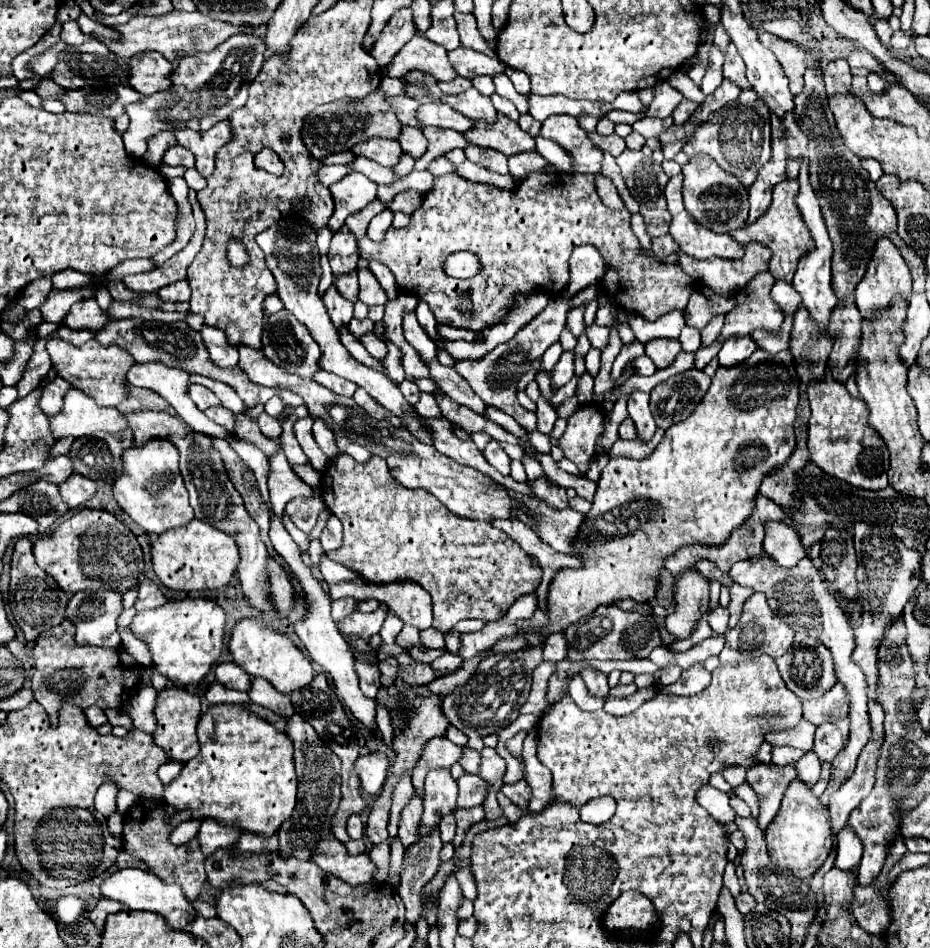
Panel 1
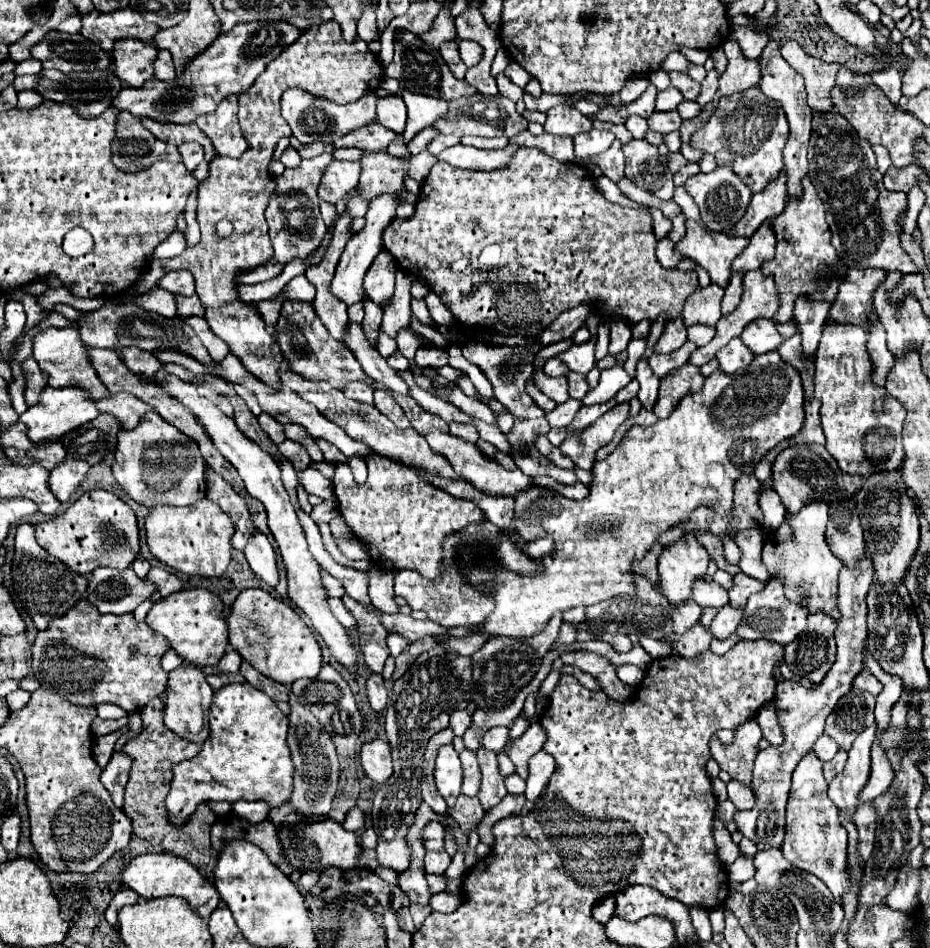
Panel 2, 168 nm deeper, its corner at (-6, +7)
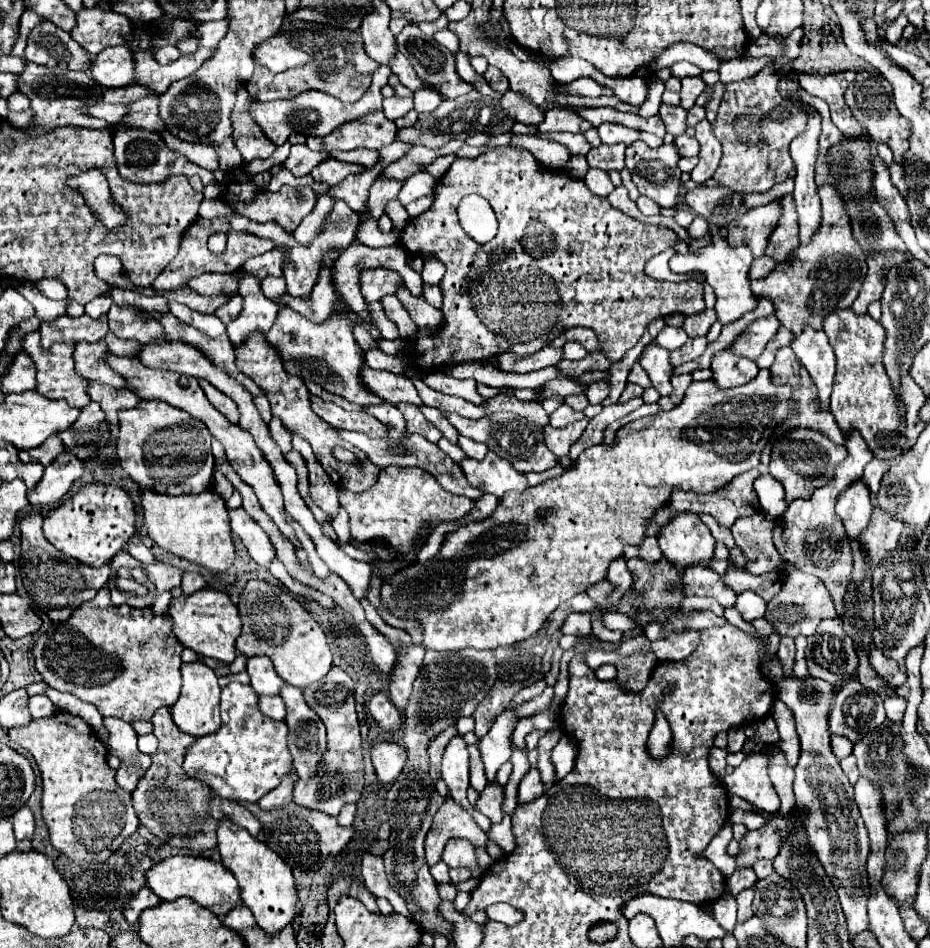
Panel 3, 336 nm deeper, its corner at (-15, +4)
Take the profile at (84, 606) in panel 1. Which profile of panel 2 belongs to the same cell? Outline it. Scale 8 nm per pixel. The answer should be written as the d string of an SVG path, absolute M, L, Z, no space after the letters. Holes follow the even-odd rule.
M99 567L89 575L89 587L85 597L101 611L123 615L137 609L139 603L149 599L157 587L147 581L139 579L131 567L127 569L111 569Z

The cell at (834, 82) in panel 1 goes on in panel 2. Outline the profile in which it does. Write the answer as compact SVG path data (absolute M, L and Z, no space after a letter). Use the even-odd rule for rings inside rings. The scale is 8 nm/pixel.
M787 39L781 45L783 59L805 79L809 107L817 113L829 113L833 109L833 101L829 91L835 85L835 75L839 71L837 63L823 63L807 53L793 41Z

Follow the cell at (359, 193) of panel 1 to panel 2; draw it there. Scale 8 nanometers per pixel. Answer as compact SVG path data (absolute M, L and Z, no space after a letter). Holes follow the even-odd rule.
M331 161L317 189L319 199L335 205L341 197L345 197L345 193L349 193L359 183L359 173L361 165L357 161Z

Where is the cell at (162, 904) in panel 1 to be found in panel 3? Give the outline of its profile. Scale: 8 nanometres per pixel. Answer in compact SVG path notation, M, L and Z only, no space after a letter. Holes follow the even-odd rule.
M170 856L158 864L154 864L146 872L146 884L160 900L176 900L180 896L192 898L196 904L202 904L204 908L210 908L216 916L226 916L234 906L240 904L240 892L236 878L226 872L226 868L218 862L212 862L208 858L198 856Z

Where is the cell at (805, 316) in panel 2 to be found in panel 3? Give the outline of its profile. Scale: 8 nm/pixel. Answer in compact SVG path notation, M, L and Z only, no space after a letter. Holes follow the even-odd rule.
M804 326L802 334L792 340L792 350L800 358L802 366L810 372L818 386L818 400L822 408L828 408L830 404L830 392L832 392L832 380L834 380L834 352L828 344L828 336L824 330L814 330L810 326Z

